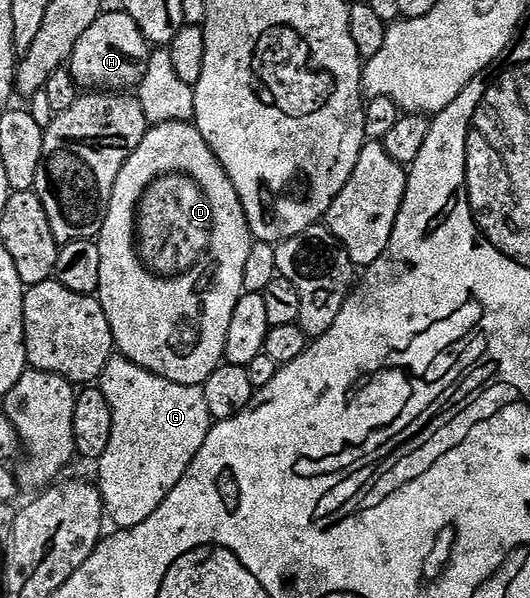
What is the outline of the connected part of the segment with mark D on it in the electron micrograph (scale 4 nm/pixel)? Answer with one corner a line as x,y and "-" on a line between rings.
166,122
149,127
142,138
138,150
130,154
128,161
118,174
118,182
114,182
114,190
110,198
108,213
98,237
102,254
102,274
98,299
106,318
110,322
112,342
115,351
134,362
139,368
153,372
158,378
166,378
170,382
178,382
182,386
203,386
214,374
214,370
225,363
226,330
230,330
230,317
234,315
234,306
238,306
240,297
244,295
242,270
246,270
246,258
250,254
250,246
254,237
246,214
242,210
242,202
218,158
214,158
214,150
206,146
206,138
197,130
195,123

